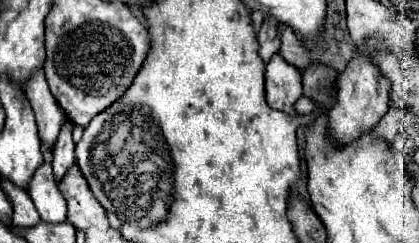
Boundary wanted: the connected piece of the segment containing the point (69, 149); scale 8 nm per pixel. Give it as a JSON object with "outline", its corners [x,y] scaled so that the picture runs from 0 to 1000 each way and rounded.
{"outline":[[[167,494],[153,502],[153,535],[143,535],[143,560],[124,609],[129,626],[129,658],[124,658],[124,691],[134,716],[134,741],[143,741],[153,724],[153,708],[162,708],[162,691],[181,667],[177,658],[177,584],[172,584],[172,527],[177,510]]]}

